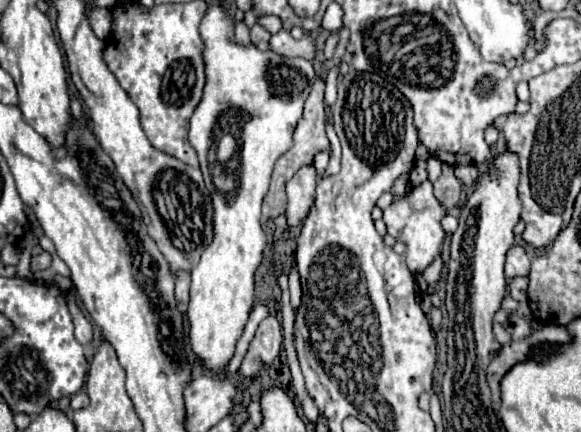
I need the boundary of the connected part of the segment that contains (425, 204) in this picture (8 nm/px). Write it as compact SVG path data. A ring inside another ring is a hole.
M426 180L418 186L412 186L408 196L394 200L388 208L384 208L382 220L388 226L388 234L394 236L396 240L406 242L406 264L412 270L412 274L420 274L432 260L434 256L440 254L442 242L444 242L444 230L440 226L440 218L444 216L444 208L432 194L432 184Z

